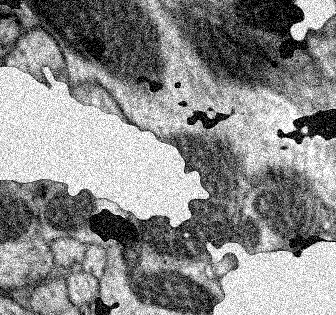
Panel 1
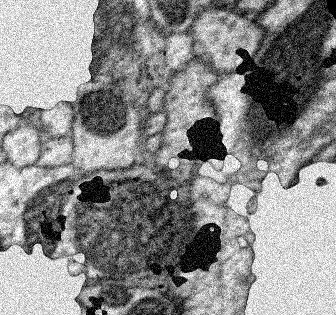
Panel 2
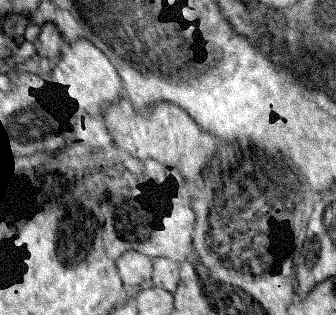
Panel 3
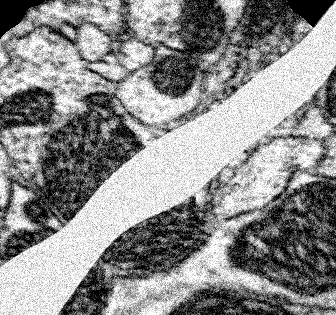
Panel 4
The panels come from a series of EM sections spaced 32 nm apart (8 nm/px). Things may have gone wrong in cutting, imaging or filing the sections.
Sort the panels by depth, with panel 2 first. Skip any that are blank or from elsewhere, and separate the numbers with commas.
2, 3, 1, 4

